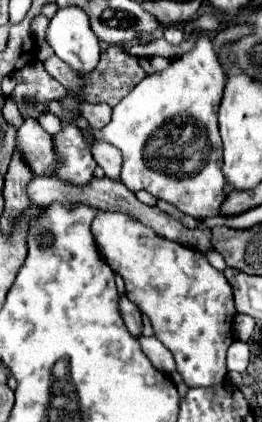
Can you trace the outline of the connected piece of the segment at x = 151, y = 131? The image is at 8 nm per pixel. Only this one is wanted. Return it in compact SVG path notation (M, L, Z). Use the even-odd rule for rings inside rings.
M200 34L192 50L188 50L180 58L174 58L166 70L146 76L120 104L116 104L116 108L112 110L112 120L104 128L91 129L82 116L74 120L80 129L90 130L95 138L116 146L122 152L122 182L128 190L146 190L156 198L174 204L184 214L190 214L196 220L204 220L210 216L218 216L220 206L226 198L226 178L222 174L220 162L222 140L218 134L218 106L224 92L224 80L226 76L210 38L206 34Z

